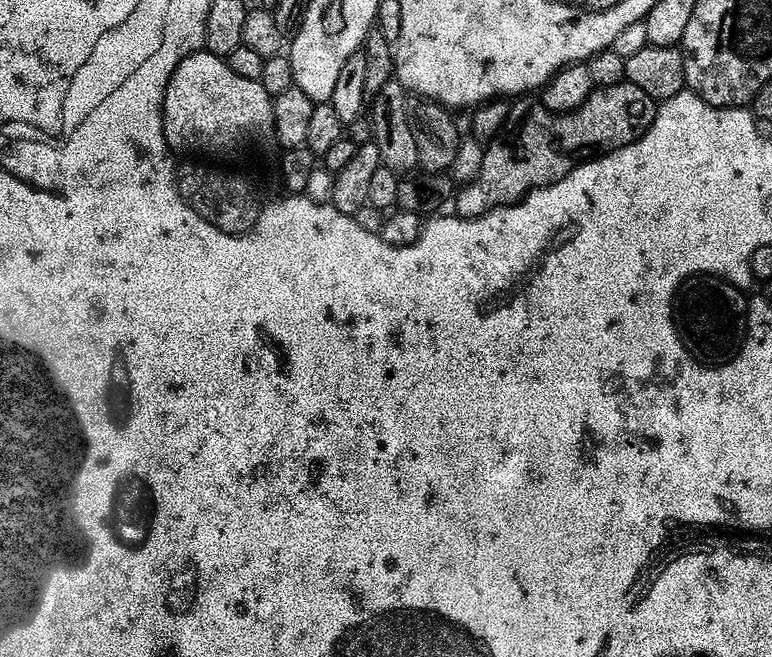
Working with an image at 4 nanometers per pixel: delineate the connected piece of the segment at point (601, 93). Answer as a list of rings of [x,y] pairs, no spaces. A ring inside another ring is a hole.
[[[627,82],[609,88],[597,88],[575,114],[567,116],[555,116],[553,112],[548,112],[539,99],[517,99],[512,104],[512,114],[508,117],[508,124],[500,139],[484,149],[481,173],[472,184],[459,189],[454,200],[455,215],[461,220],[477,220],[499,208],[519,204],[539,188],[549,188],[562,182],[585,161],[597,159],[609,152],[617,152],[641,140],[650,130],[650,126],[654,126],[657,111],[658,101],[650,98],[650,94],[638,90],[638,86]]]

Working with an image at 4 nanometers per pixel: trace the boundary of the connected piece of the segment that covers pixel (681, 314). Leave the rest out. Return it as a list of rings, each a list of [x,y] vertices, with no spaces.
[[[704,274],[685,280],[675,293],[672,319],[689,354],[705,366],[719,366],[736,359],[748,334],[749,303],[741,289],[723,278]]]

